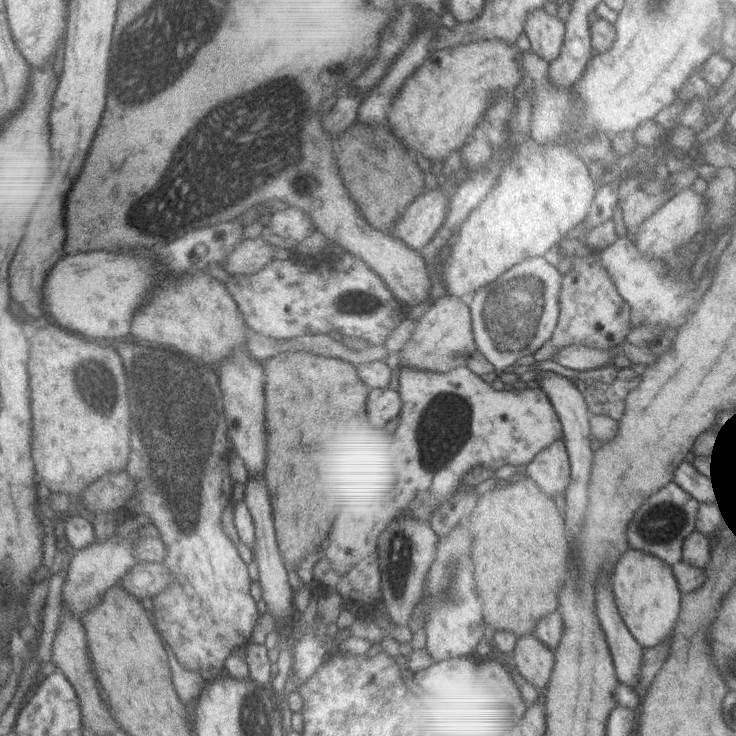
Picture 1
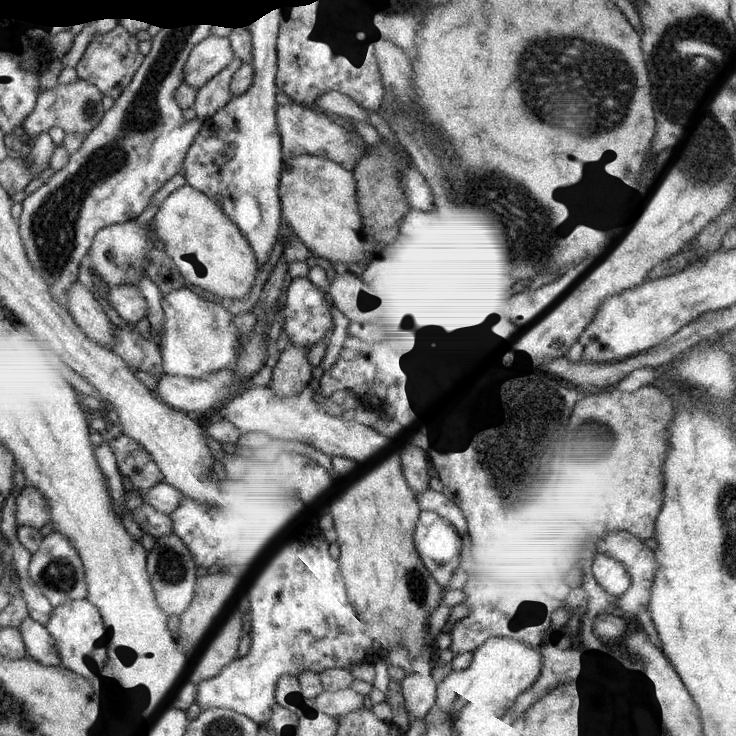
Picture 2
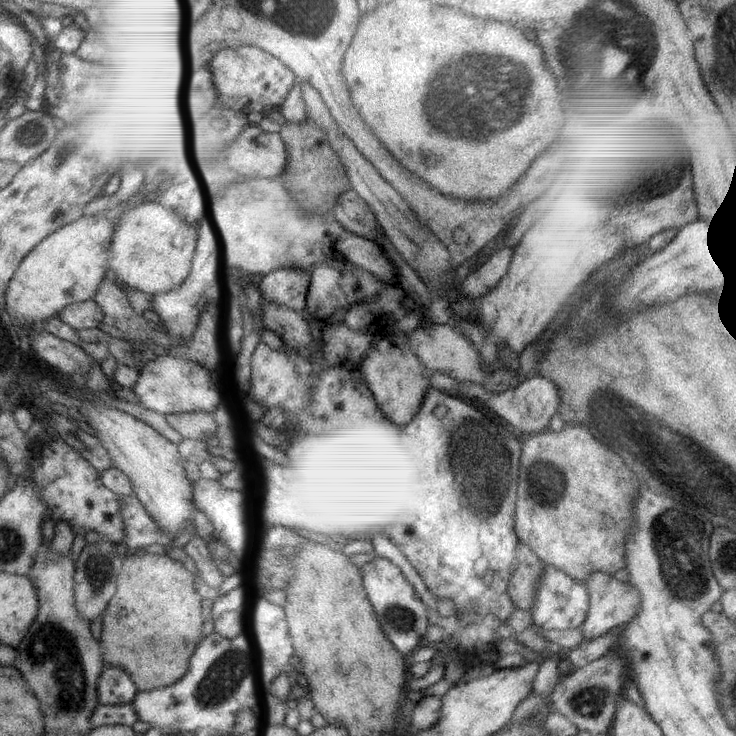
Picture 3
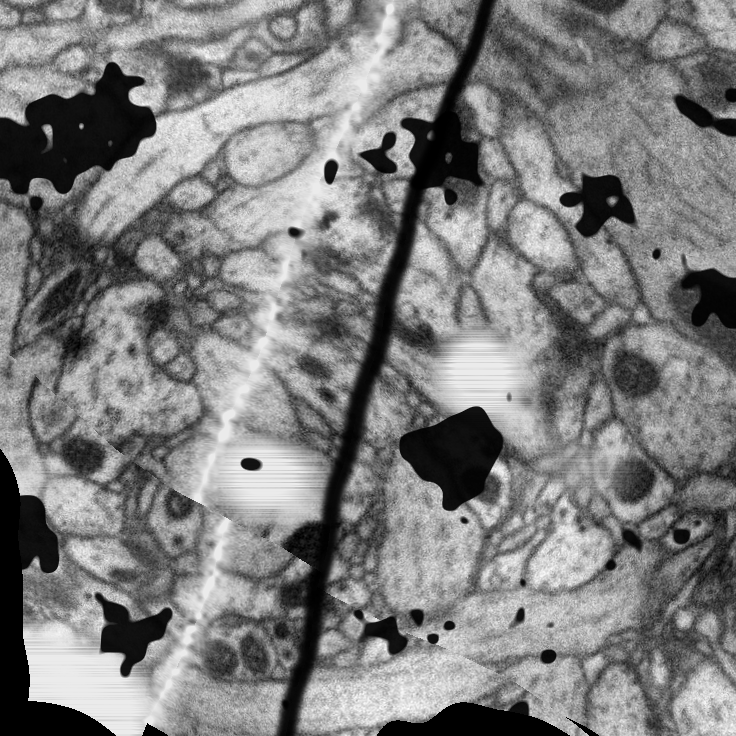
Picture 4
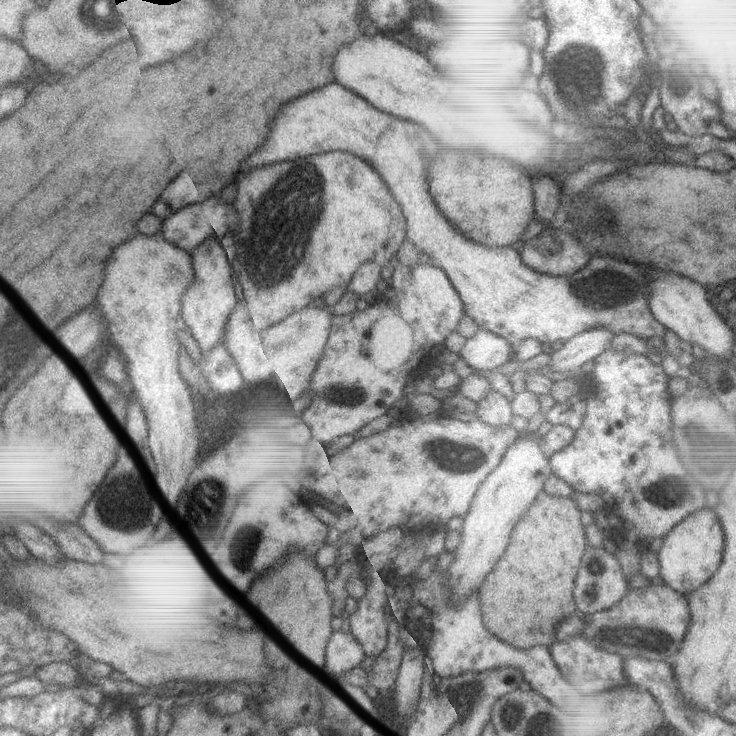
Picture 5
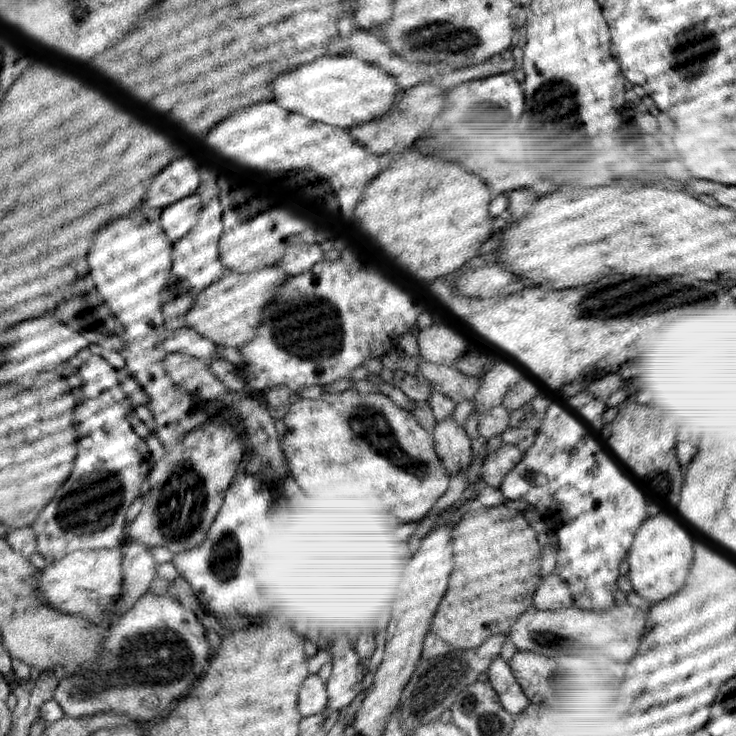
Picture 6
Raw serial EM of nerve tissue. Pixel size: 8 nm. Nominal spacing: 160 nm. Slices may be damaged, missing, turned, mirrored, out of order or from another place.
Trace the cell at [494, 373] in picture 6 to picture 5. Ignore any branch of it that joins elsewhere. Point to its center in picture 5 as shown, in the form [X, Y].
[585, 347]

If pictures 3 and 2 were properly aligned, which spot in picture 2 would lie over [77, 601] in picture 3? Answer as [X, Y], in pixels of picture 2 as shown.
[153, 622]

